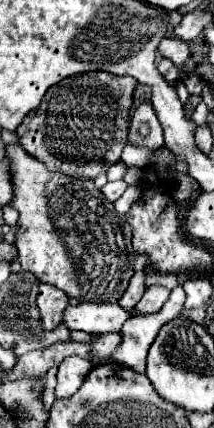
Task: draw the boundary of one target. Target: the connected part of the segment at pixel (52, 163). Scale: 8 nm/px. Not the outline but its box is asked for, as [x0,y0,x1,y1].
[17,72,139,178]

